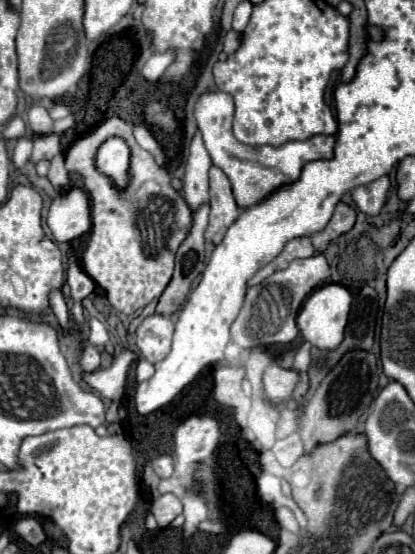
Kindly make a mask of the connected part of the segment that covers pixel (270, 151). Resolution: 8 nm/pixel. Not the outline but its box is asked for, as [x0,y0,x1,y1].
[194,90,334,206]

